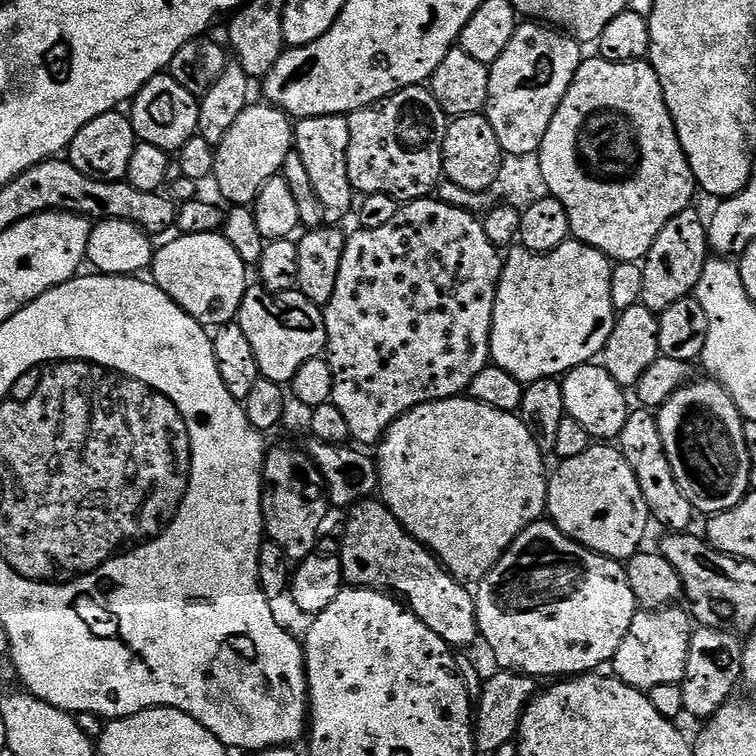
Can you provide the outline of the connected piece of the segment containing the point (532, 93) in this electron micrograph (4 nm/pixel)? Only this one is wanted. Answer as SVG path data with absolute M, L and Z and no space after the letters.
M524 22L517 27L514 38L510 38L510 46L502 50L502 58L498 58L490 66L490 94L486 115L490 126L494 126L494 135L507 155L537 154L542 146L542 138L546 138L546 130L550 130L550 122L570 86L574 82L574 74L580 69L582 55L581 45L571 36L560 30L553 30L540 22Z

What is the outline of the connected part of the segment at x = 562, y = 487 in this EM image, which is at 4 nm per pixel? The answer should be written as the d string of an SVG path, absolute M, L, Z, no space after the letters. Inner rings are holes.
M596 442L578 454L578 458L560 460L557 465L556 473L553 471L548 478L546 512L551 523L571 540L611 560L626 562L641 551L643 544L640 543L650 525L648 507L646 498L642 498L638 478L634 478L634 470L630 470L619 447Z

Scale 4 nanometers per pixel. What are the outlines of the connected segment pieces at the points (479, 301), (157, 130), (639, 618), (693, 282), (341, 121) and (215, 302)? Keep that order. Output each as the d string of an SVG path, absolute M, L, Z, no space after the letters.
M437 198L409 200L400 207L398 214L394 214L394 218L390 218L390 222L377 228L360 228L353 236L349 235L345 239L342 270L338 270L338 286L334 286L334 298L330 298L330 302L323 305L322 311L328 335L326 359L334 374L334 390L330 402L338 406L340 413L346 417L348 435L357 445L379 445L384 431L414 406L429 404L435 400L448 400L451 396L464 396L470 382L478 378L483 368L489 367L492 351L492 319L496 291L500 285L502 252L490 242L483 223L475 218L477 217L471 211L444 204Z
M161 74L150 78L146 86L131 101L130 119L134 126L137 141L150 146L158 146L158 150L169 154L179 153L190 138L199 133L198 118L200 117L200 101L186 86L178 86L171 74Z
M669 606L637 611L634 622L630 622L626 638L622 638L622 646L618 646L614 658L610 661L611 671L617 680L621 680L631 688L647 690L654 686L679 684L684 679L686 654L694 624L689 613L681 608Z
M691 207L670 218L670 222L662 226L662 234L654 238L654 246L650 246L642 261L644 281L640 303L645 304L652 312L662 313L674 306L674 302L693 295L698 286L698 278L702 278L702 270L710 259L710 245L705 221L700 221L696 211L695 207Z
M319 116L318 118L306 118L305 120L297 119L294 124L294 151L302 158L302 163L306 166L306 171L310 174L310 182L314 185L314 194L318 194L318 202L322 202L322 210L324 211L324 219L329 225L336 226L348 216L348 211L353 211L354 193L352 183L350 182L350 174L348 173L348 147L350 146L350 126L348 125L348 116Z
M220 232L210 234L180 234L169 244L155 249L150 269L151 283L209 329L221 328L239 317L240 303L250 287L249 269L238 258L238 250Z

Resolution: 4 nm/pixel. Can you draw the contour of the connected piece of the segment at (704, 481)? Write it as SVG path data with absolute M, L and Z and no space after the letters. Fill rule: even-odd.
M711 378L693 379L678 389L655 413L658 430L662 434L662 446L666 446L666 458L670 458L670 470L674 470L674 478L678 478L678 486L686 498L690 498L697 513L715 514L725 512L738 502L742 502L750 491L750 454L746 450L746 423L740 415L738 406L726 394L721 384Z

